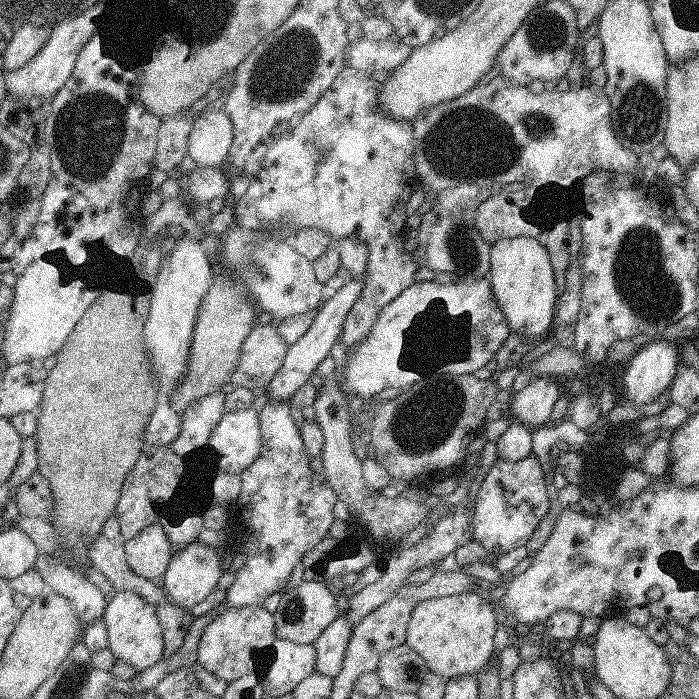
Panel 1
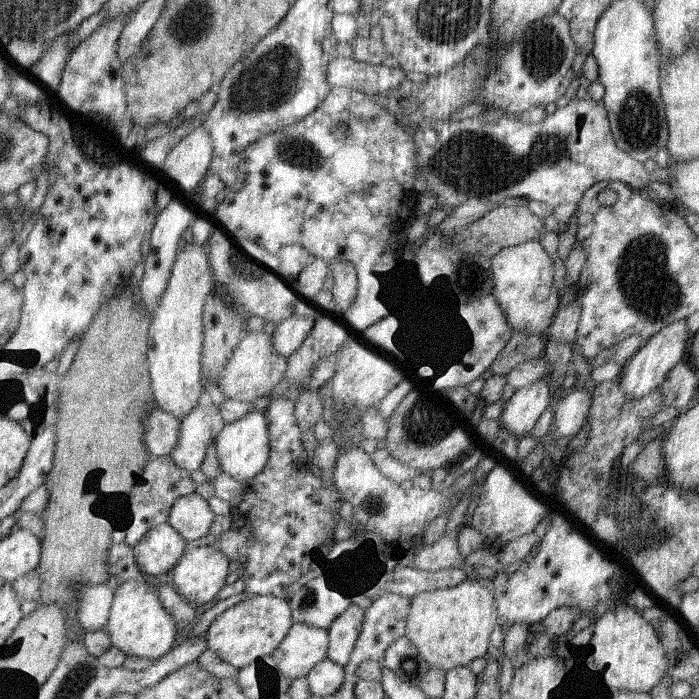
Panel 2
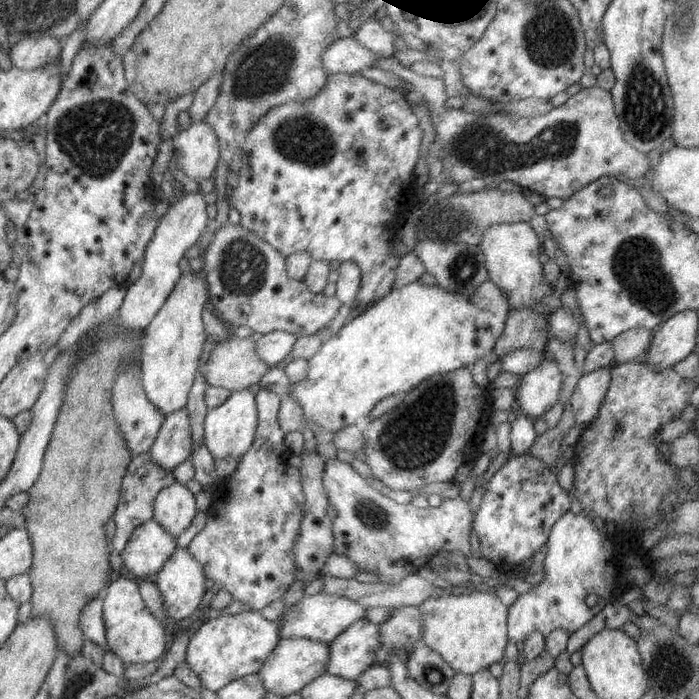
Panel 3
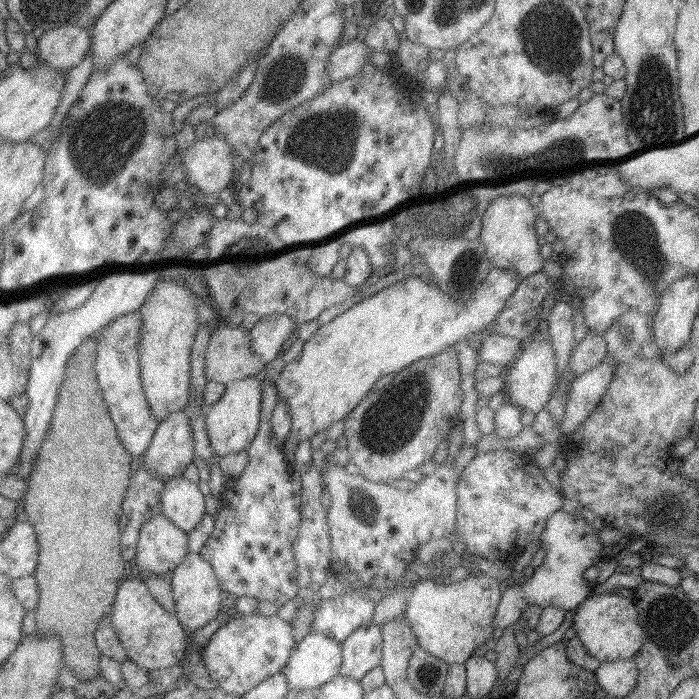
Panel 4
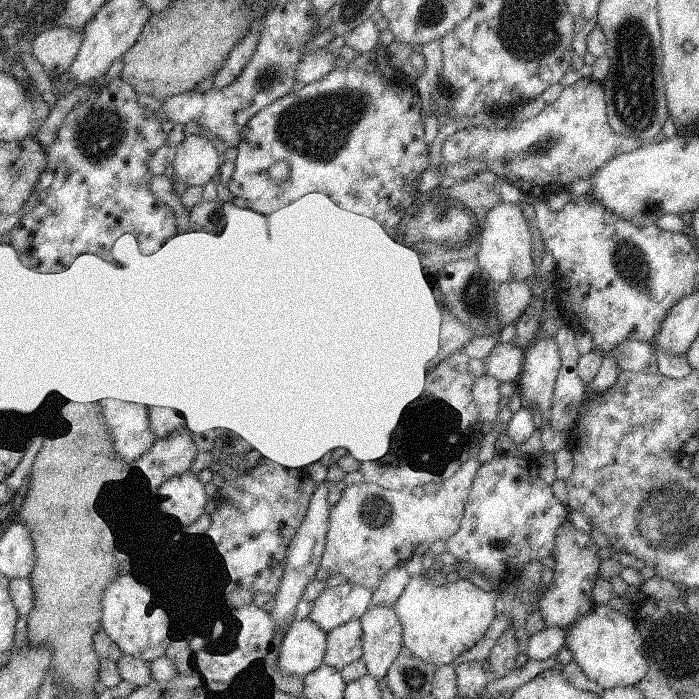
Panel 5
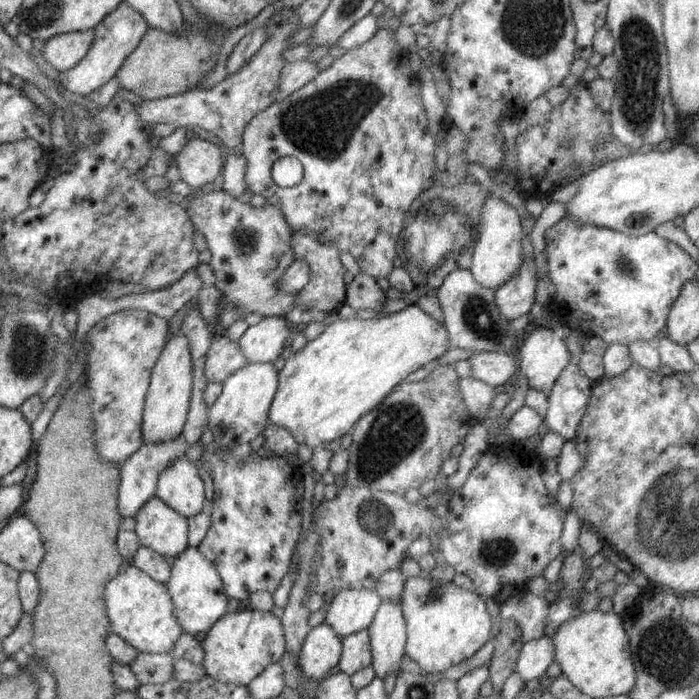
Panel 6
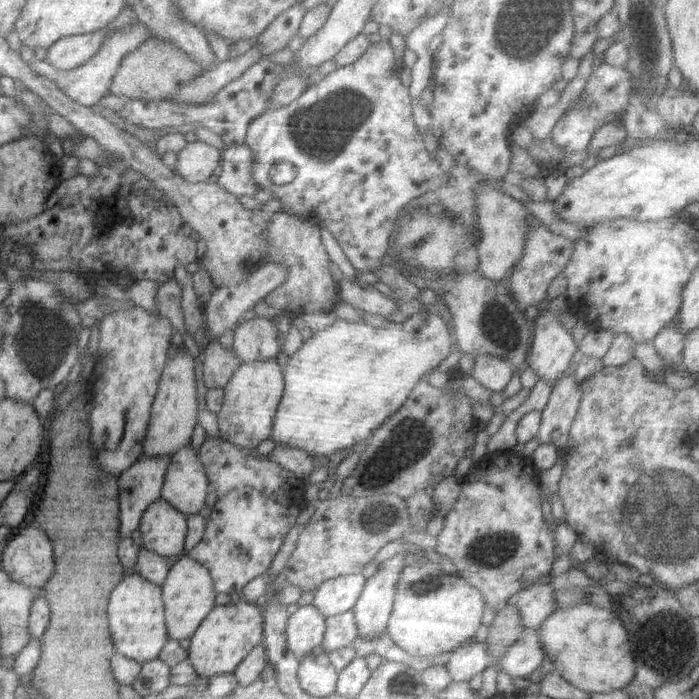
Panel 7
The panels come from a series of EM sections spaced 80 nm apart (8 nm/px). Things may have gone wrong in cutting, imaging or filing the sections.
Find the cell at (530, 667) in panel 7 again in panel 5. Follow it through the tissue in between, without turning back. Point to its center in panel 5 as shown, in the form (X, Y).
(547, 641)

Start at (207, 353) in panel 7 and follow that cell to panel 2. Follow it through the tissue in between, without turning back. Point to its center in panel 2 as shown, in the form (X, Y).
(253, 370)

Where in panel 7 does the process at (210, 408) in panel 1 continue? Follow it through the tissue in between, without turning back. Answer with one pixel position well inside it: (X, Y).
(139, 487)

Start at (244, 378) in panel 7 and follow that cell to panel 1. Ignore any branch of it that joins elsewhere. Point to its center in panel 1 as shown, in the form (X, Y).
(235, 443)

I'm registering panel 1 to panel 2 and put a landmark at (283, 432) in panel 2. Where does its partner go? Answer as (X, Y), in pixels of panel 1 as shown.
(278, 421)

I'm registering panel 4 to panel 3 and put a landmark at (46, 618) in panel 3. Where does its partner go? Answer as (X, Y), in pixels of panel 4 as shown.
(55, 622)

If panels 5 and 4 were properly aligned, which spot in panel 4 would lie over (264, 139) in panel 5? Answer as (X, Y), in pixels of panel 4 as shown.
(278, 148)

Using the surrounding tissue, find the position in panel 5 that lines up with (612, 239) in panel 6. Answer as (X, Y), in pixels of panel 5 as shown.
(617, 232)

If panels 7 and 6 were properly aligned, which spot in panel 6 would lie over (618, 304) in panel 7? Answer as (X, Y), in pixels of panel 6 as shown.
(609, 312)

